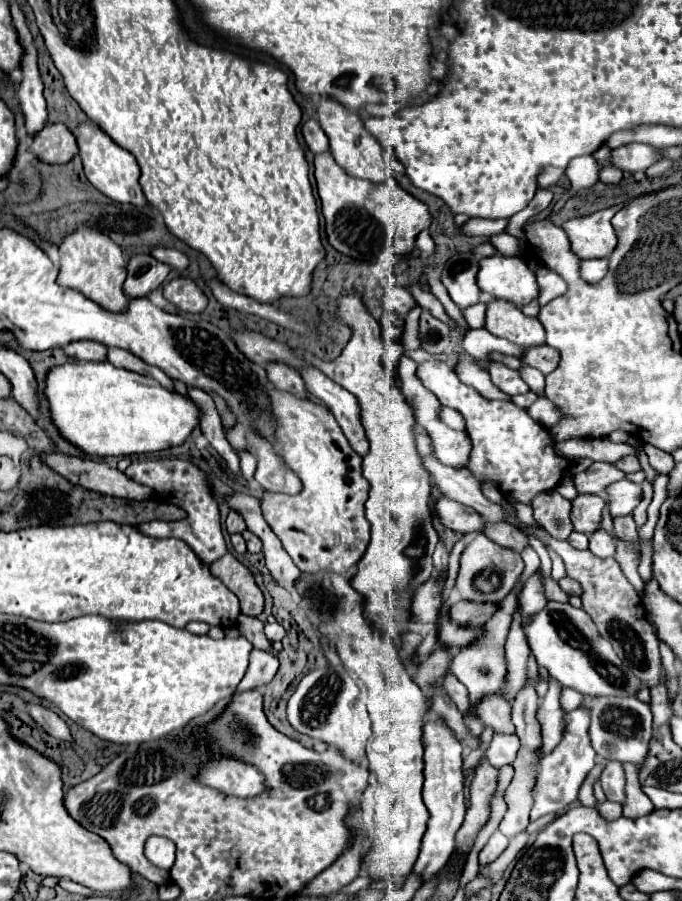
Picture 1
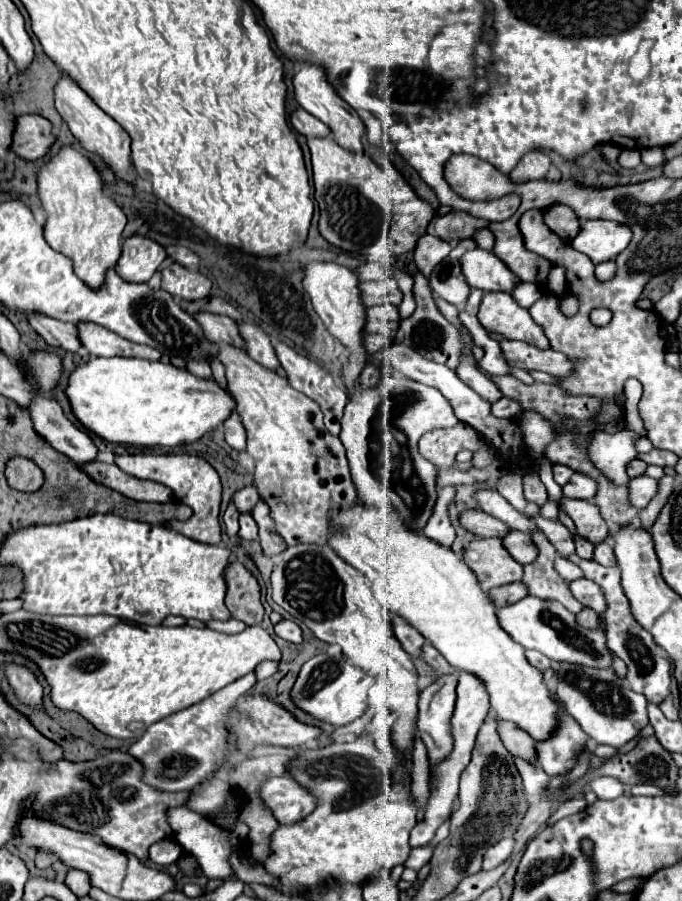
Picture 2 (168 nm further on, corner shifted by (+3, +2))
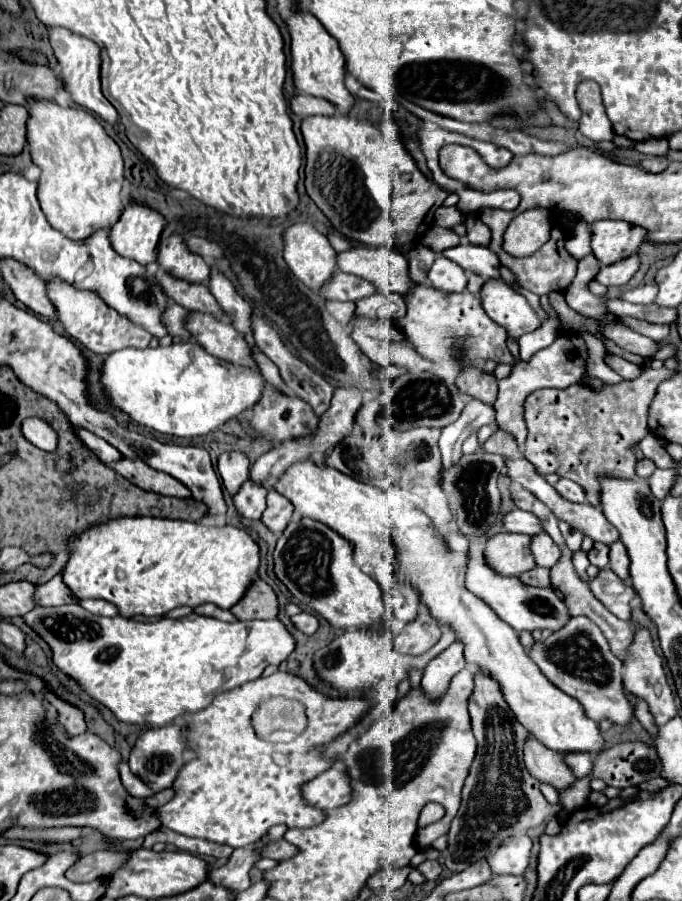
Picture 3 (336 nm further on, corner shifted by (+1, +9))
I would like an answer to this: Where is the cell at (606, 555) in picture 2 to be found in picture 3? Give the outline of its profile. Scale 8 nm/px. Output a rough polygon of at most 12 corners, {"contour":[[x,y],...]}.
{"contour":[[621,542],[609,546],[609,568],[629,576],[629,558]]}

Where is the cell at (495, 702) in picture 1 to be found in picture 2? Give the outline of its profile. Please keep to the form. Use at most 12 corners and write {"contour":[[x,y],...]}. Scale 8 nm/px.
{"contour":[[509,721],[499,733],[511,755],[535,763],[535,741]]}

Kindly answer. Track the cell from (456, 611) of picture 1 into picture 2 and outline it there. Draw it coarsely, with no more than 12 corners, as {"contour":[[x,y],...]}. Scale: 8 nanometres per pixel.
{"contour":[[525,583],[491,589],[495,607],[509,605],[527,595]]}

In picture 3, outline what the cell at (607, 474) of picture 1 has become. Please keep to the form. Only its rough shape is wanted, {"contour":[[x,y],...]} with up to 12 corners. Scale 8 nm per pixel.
{"contour":[[567,478],[555,484],[563,498],[585,502],[585,490]]}

